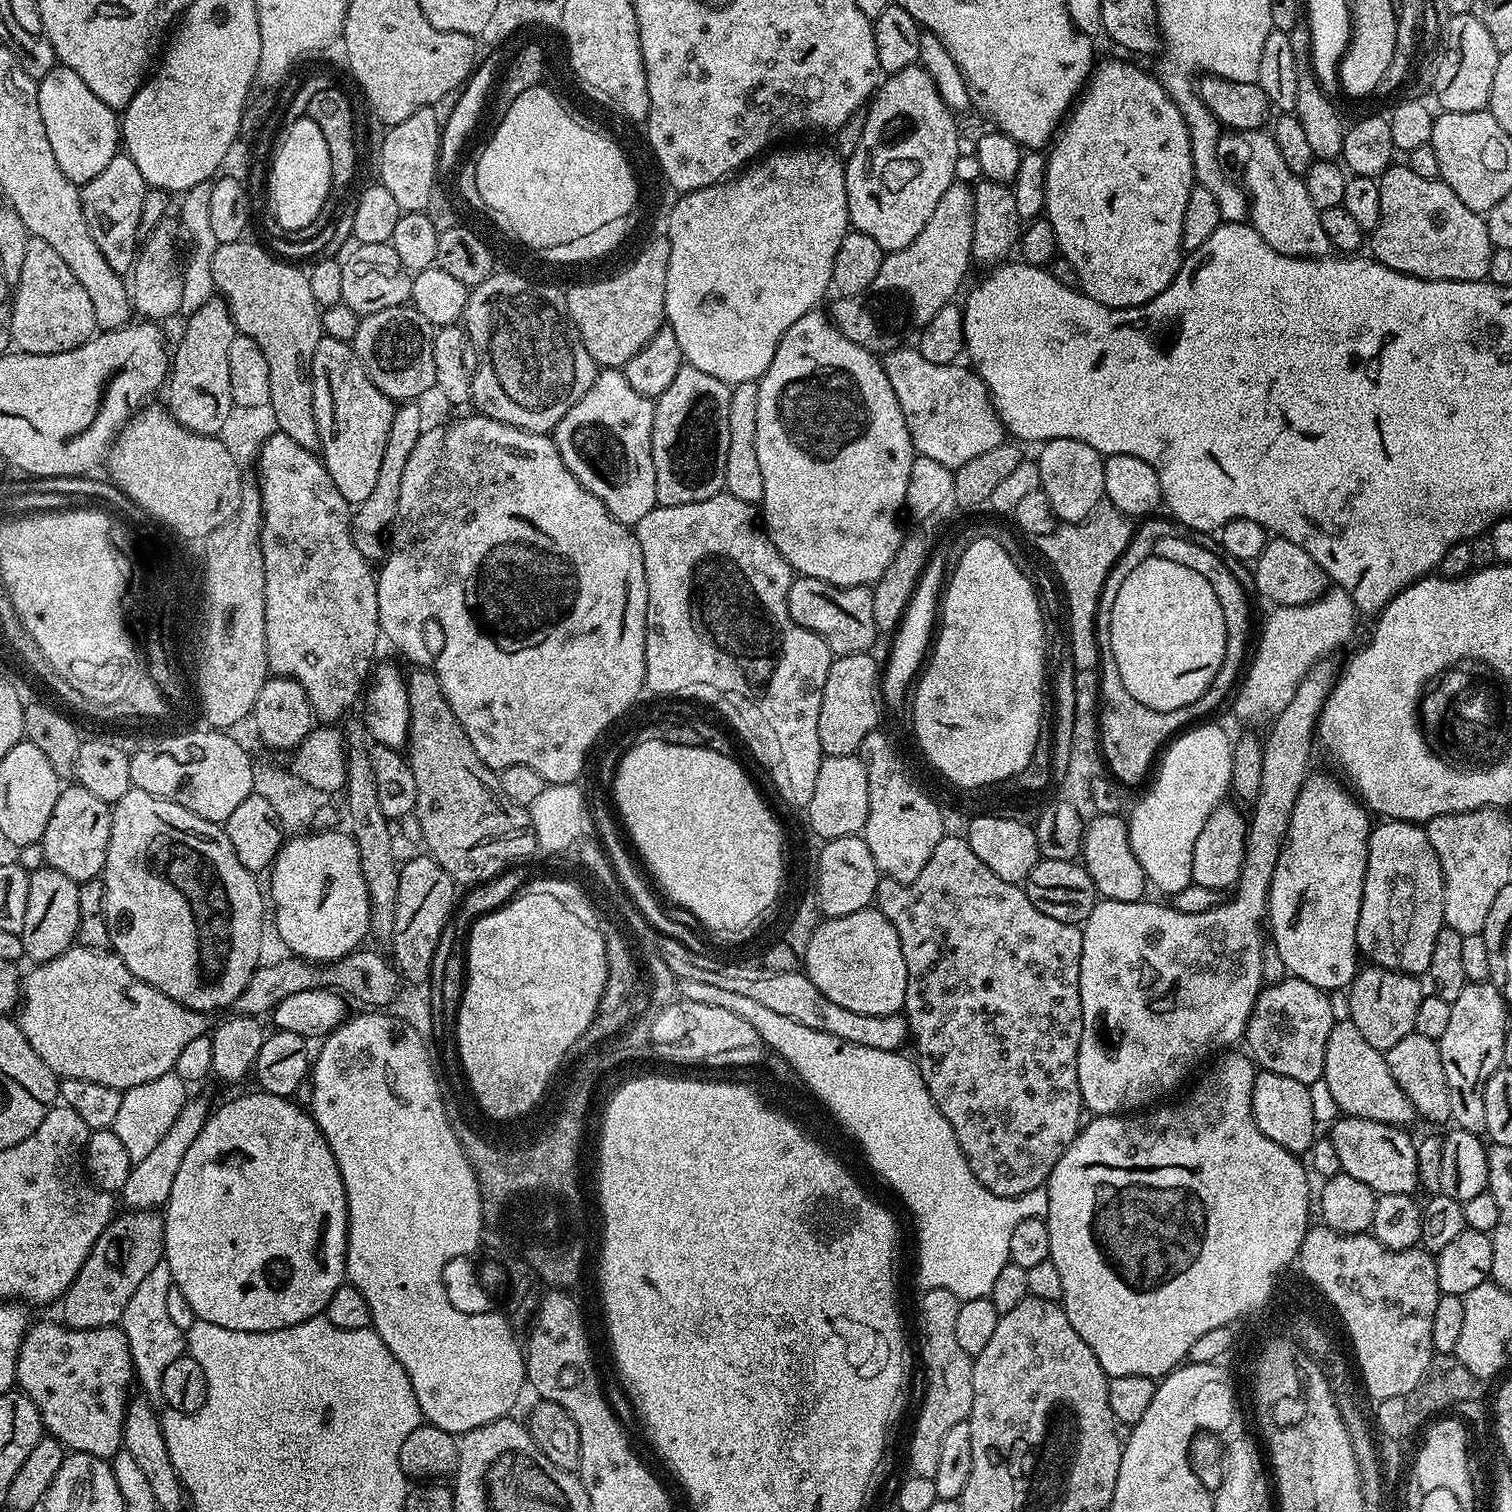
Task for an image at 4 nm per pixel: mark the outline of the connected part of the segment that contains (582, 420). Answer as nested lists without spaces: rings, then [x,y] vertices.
[[[604,368],[597,371],[596,380],[582,394],[575,406],[556,423],[554,439],[556,449],[562,454],[562,462],[606,506],[606,510],[619,524],[635,526],[646,514],[650,514],[656,503],[656,475],[652,457],[652,431],[656,405],[649,397],[638,394],[630,382],[626,382],[623,371],[618,368]]]

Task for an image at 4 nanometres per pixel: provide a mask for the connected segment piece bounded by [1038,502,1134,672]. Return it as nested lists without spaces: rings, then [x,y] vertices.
[[[1101,502],[1085,520],[1079,524],[1061,523],[1050,534],[1039,537],[1040,552],[1052,563],[1060,584],[1064,587],[1064,600],[1068,603],[1068,644],[1072,647],[1072,664],[1076,672],[1096,672],[1100,666],[1100,650],[1096,641],[1096,611],[1102,594],[1102,586],[1110,570],[1118,562],[1122,550],[1132,541],[1134,524],[1129,517],[1118,511],[1113,504]]]

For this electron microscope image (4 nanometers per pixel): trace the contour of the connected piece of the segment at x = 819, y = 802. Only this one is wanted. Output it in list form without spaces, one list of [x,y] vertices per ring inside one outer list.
[[[859,755],[825,756],[818,766],[818,779],[814,782],[814,795],[806,809],[811,835],[827,842],[843,836],[854,836],[864,831],[866,814],[870,806],[870,790],[866,766]]]

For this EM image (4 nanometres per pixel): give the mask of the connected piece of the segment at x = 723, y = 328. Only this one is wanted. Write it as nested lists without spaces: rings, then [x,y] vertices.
[[[831,147],[828,148],[792,148],[789,152],[772,150],[763,158],[747,165],[739,174],[727,180],[721,180],[717,188],[707,191],[693,192],[676,208],[672,218],[672,226],[668,236],[670,243],[670,262],[666,270],[666,302],[664,315],[667,327],[674,330],[678,338],[678,346],[682,346],[682,354],[687,363],[693,364],[722,383],[735,386],[751,380],[759,381],[774,358],[774,350],[778,350],[778,342],[802,318],[802,314],[813,311],[816,304],[832,288],[832,271],[834,270],[834,254],[838,254],[838,246],[842,246],[842,238],[850,231],[848,219],[848,199],[846,198],[845,161],[837,156]]]

